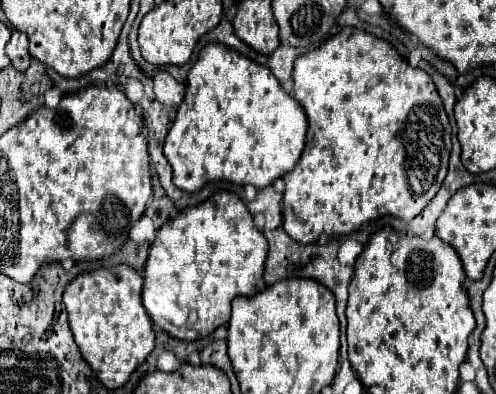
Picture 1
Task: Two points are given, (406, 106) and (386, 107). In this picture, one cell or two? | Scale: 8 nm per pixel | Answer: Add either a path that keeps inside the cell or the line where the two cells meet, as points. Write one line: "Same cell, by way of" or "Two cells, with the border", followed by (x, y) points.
Same cell, by way of (398, 112)

